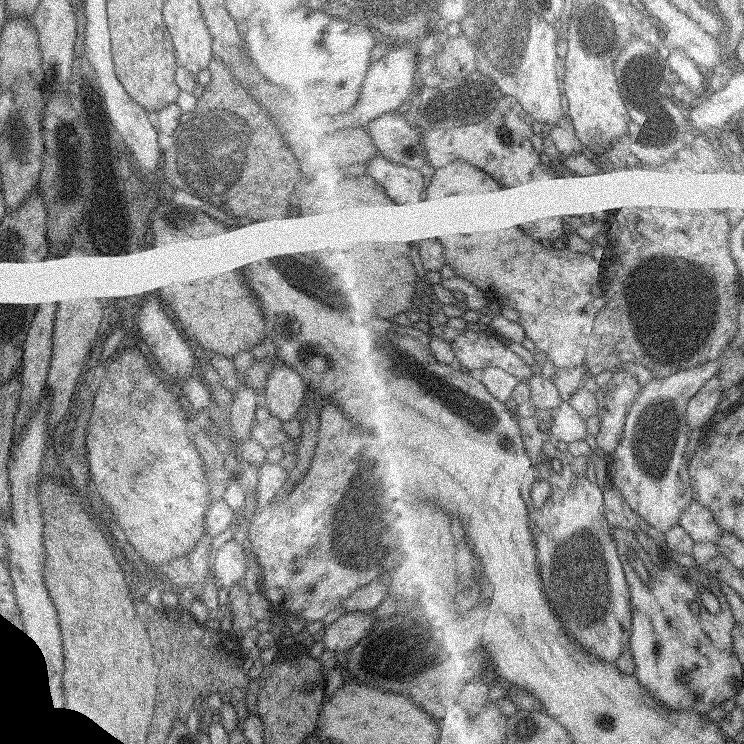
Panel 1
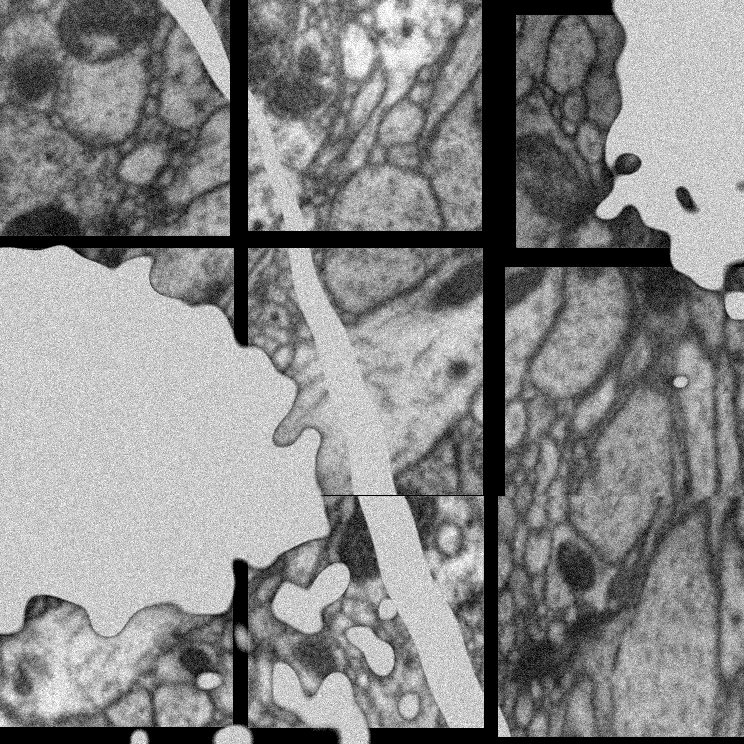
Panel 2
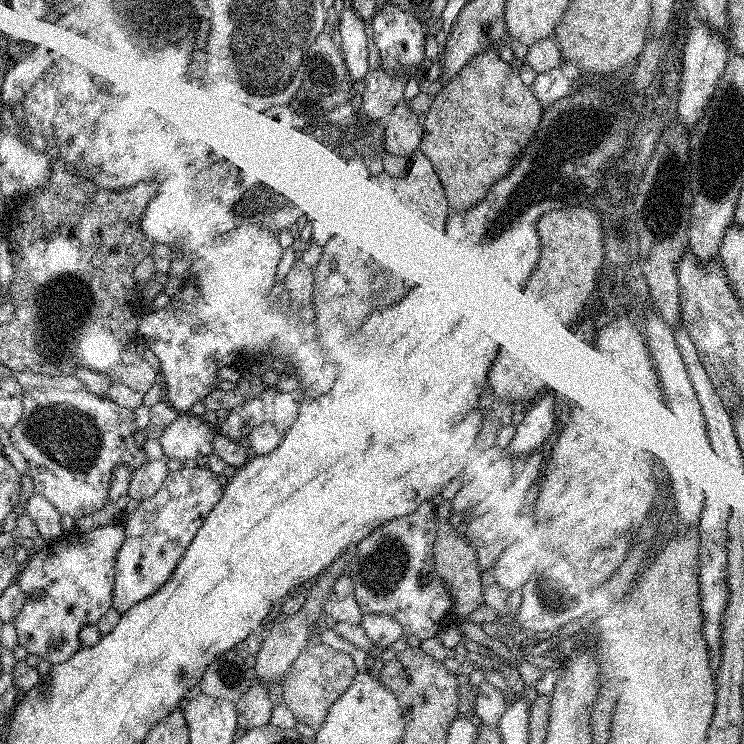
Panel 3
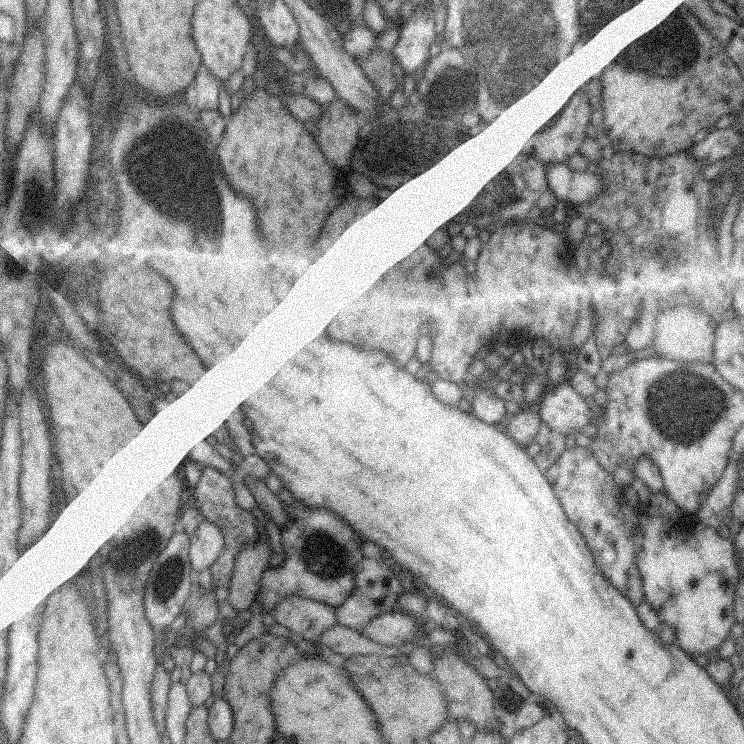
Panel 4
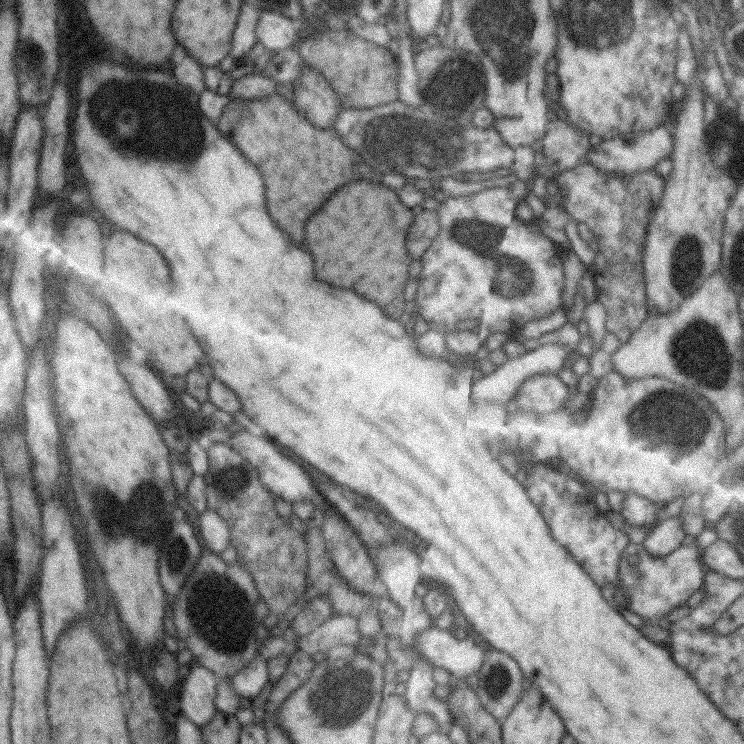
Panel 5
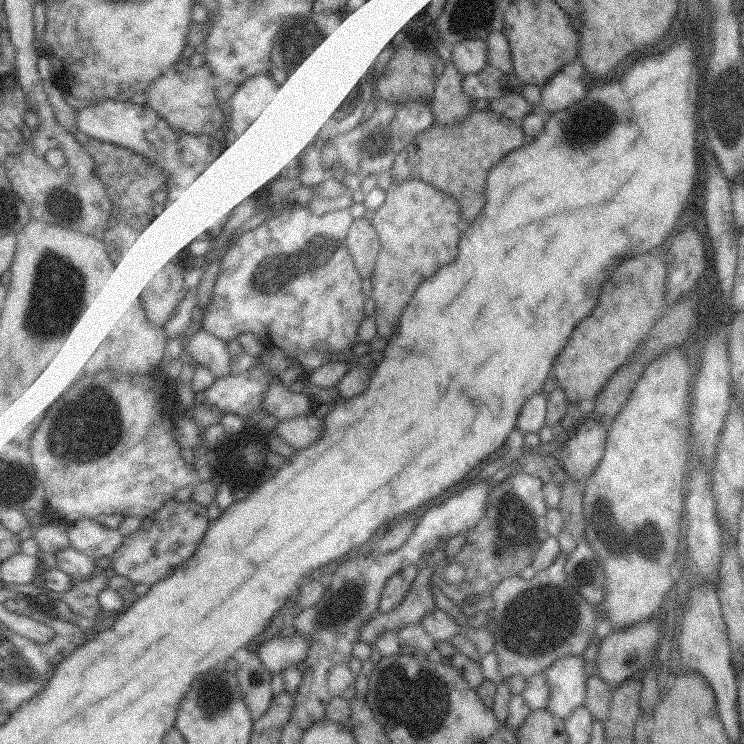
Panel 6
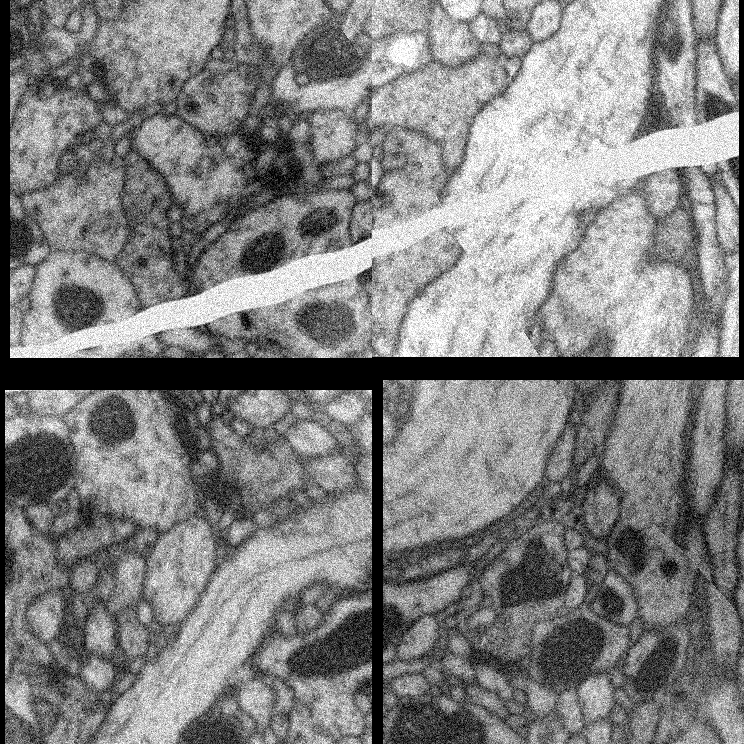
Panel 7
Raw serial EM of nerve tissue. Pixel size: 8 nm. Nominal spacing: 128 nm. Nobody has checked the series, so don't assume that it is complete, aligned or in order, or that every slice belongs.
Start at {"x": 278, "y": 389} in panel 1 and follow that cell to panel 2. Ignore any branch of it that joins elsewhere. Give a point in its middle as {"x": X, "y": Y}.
{"x": 510, "y": 430}

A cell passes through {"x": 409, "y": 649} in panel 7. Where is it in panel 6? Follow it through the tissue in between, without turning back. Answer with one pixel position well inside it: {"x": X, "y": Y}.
{"x": 399, "y": 585}

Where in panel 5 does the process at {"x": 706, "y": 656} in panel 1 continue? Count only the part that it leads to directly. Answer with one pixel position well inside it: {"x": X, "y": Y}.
{"x": 656, "y": 586}

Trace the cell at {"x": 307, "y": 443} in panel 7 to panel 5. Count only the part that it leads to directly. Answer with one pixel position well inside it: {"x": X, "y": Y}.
{"x": 498, "y": 387}

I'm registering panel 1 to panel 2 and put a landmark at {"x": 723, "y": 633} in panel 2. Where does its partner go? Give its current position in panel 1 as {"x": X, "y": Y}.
{"x": 52, "y": 638}

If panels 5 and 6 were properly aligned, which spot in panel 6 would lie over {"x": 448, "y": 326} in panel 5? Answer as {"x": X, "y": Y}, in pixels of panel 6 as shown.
{"x": 330, "y": 357}

